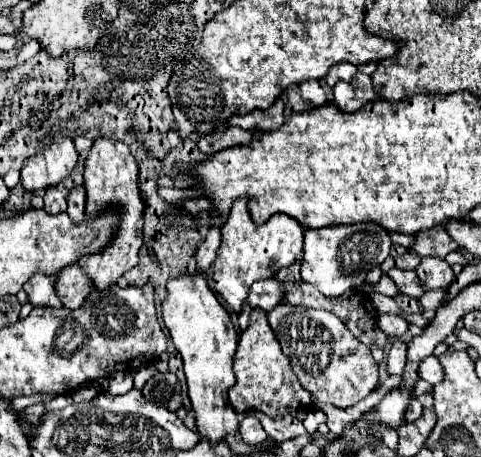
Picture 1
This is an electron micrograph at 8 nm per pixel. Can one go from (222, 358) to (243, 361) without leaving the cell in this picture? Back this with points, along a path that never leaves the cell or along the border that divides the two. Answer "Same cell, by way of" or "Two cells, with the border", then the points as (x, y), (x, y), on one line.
Two cells, with the border (239, 335), (238, 349), (233, 359), (236, 383), (228, 392), (231, 409), (234, 409), (234, 412), (239, 416)

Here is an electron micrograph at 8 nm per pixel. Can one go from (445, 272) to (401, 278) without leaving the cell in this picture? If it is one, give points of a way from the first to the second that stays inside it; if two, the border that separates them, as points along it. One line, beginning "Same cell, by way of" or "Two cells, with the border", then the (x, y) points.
Two cells, with the border (415, 270), (416, 274), (418, 275), (420, 284), (422, 285), (422, 288), (425, 291)

